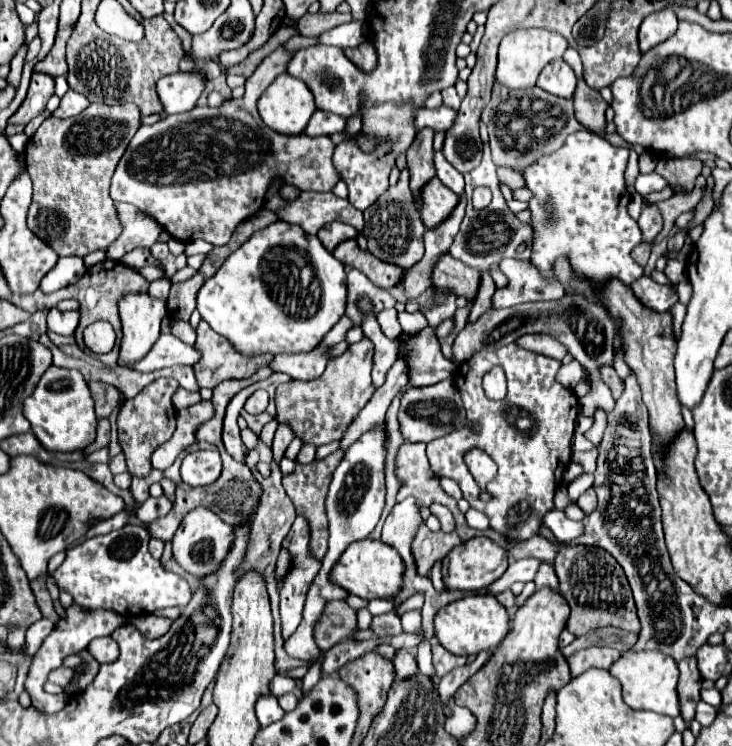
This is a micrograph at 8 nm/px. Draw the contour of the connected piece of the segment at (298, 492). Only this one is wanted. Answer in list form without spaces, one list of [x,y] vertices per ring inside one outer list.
[[[338,449],[322,461],[312,461],[310,465],[296,465],[294,473],[282,479],[286,495],[292,499],[294,507],[296,507],[296,513],[302,515],[310,525],[310,555],[316,557],[318,561],[322,561],[322,557],[326,555],[326,547],[328,547],[328,519],[326,519],[324,499],[326,499],[326,493],[328,493],[332,471],[336,469],[336,465],[340,463],[342,457],[344,457],[344,453]]]

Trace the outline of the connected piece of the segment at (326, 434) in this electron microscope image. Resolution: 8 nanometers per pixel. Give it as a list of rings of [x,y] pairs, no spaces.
[[[364,335],[362,341],[352,343],[344,355],[332,359],[316,381],[308,383],[282,383],[276,389],[276,421],[290,425],[294,435],[302,439],[304,445],[326,445],[338,441],[348,427],[348,423],[360,413],[360,409],[368,403],[374,393],[374,385],[370,379],[372,371],[372,355],[374,345]]]

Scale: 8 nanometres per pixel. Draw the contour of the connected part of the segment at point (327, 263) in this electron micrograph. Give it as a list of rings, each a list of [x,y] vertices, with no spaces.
[[[276,221],[256,231],[240,249],[228,255],[213,277],[210,277],[198,293],[198,311],[202,319],[244,357],[256,357],[264,353],[304,353],[314,349],[322,337],[344,315],[346,305],[346,273],[344,265],[324,249],[318,237],[304,233],[298,225]]]

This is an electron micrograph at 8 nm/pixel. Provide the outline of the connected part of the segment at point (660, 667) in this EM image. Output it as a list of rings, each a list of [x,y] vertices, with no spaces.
[[[626,651],[620,655],[620,659],[610,667],[610,673],[622,683],[624,689],[624,701],[632,709],[648,709],[656,711],[660,715],[678,717],[680,715],[680,697],[676,693],[678,685],[678,665],[672,661],[672,657],[660,653],[660,651]]]

